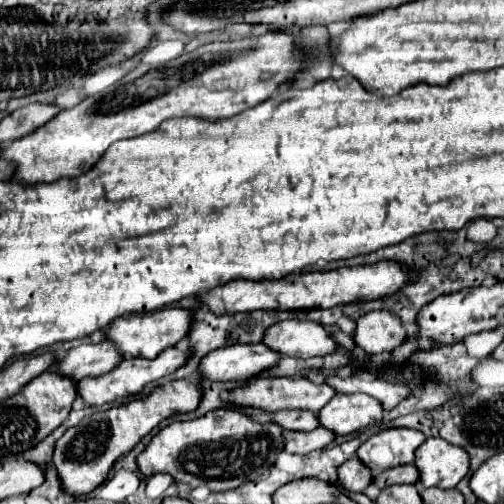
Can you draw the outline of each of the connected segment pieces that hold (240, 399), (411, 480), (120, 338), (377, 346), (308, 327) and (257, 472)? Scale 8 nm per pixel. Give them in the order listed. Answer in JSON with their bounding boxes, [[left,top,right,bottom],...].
[[229,378,335,412],[373,464,417,488],[107,308,193,358],[353,310,407,354],[263,320,339,358],[137,408,283,492]]

